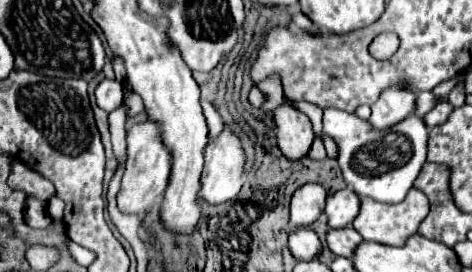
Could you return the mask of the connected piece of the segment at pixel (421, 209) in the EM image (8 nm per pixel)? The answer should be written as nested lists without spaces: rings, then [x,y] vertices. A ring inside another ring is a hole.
[[[411,189],[407,193],[407,197],[401,203],[395,203],[395,205],[379,203],[379,201],[369,199],[369,197],[363,197],[361,199],[361,209],[359,209],[359,215],[353,221],[353,227],[367,241],[375,241],[375,243],[381,243],[381,245],[401,247],[411,235],[417,233],[417,227],[427,217],[427,213],[429,213],[427,195],[423,195],[419,189]]]

